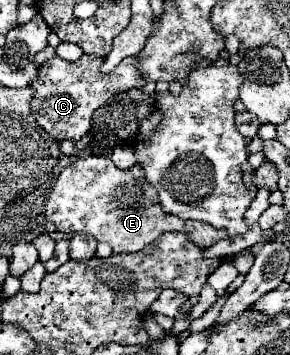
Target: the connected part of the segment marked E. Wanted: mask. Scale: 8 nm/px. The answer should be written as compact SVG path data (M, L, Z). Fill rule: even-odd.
M110 155L80 158L72 166L64 168L50 192L44 214L60 232L90 234L98 242L108 242L112 252L144 250L164 232L184 232L202 248L208 248L228 236L224 230L208 226L206 222L180 220L172 214L164 214L156 190L148 186L146 180L134 178L130 170L116 168Z

